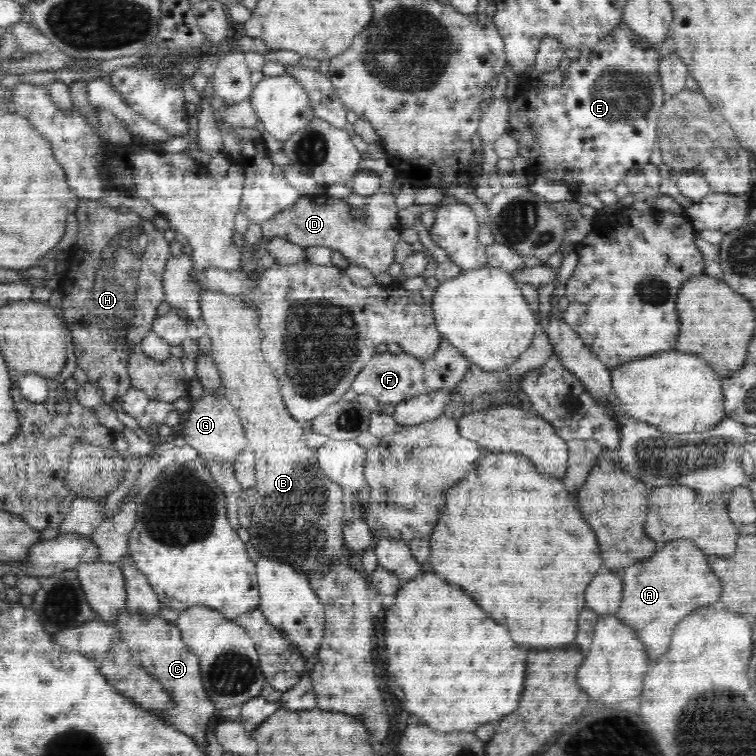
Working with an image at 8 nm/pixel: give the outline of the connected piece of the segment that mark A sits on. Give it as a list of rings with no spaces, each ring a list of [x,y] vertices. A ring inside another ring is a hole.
[[[678,540],[668,542],[646,562],[638,562],[624,570],[624,598],[616,616],[626,626],[636,630],[638,638],[648,648],[650,664],[656,662],[654,658],[662,656],[668,650],[674,626],[686,614],[700,606],[718,602],[721,597],[722,581],[710,570],[707,555],[691,540]]]

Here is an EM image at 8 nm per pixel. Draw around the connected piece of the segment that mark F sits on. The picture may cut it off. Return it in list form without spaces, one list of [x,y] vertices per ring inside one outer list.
[[[442,337],[436,352],[425,361],[418,360],[404,351],[399,354],[372,353],[368,364],[356,375],[351,389],[358,395],[370,394],[381,404],[396,406],[420,394],[456,388],[464,379],[469,365],[470,361],[452,346],[450,341]]]

